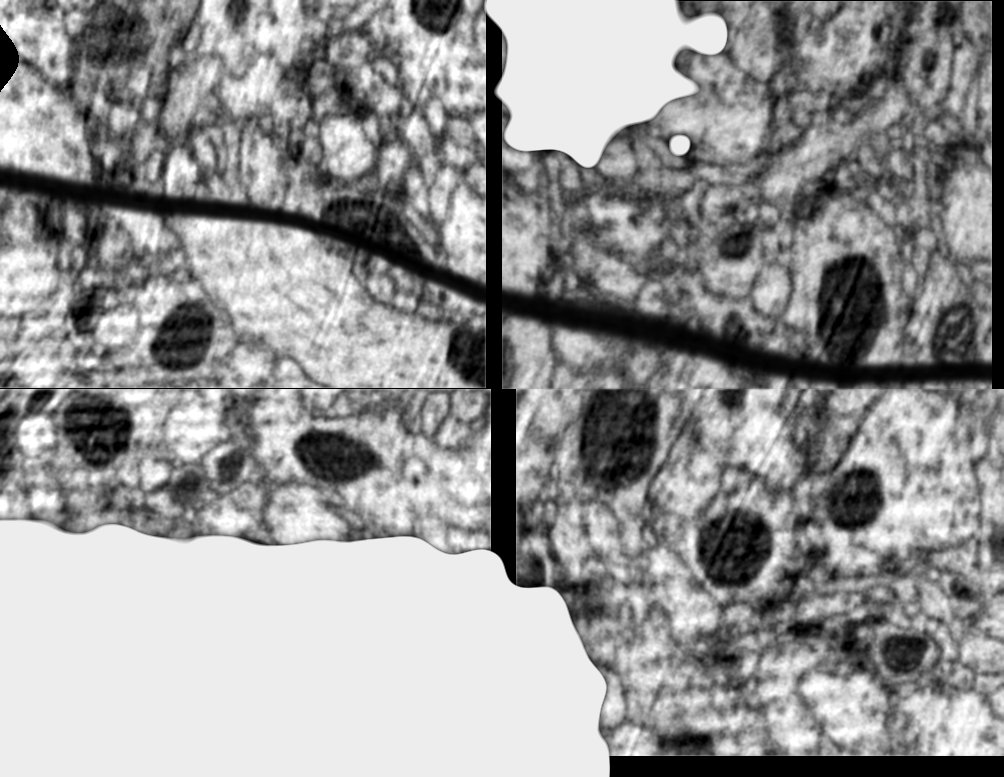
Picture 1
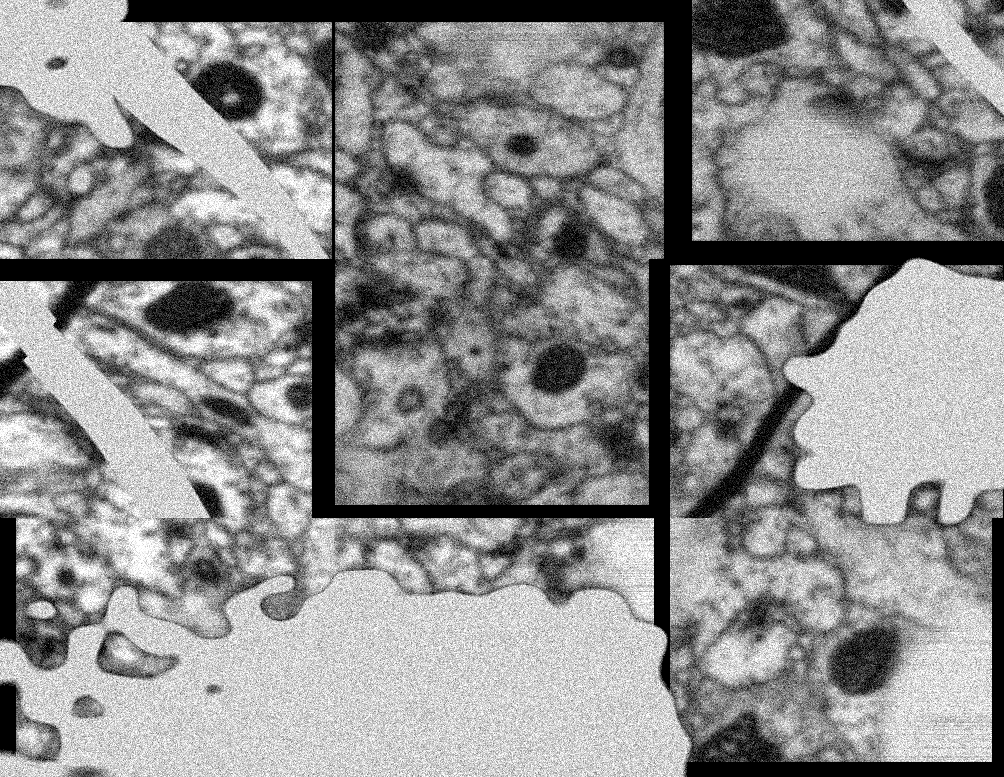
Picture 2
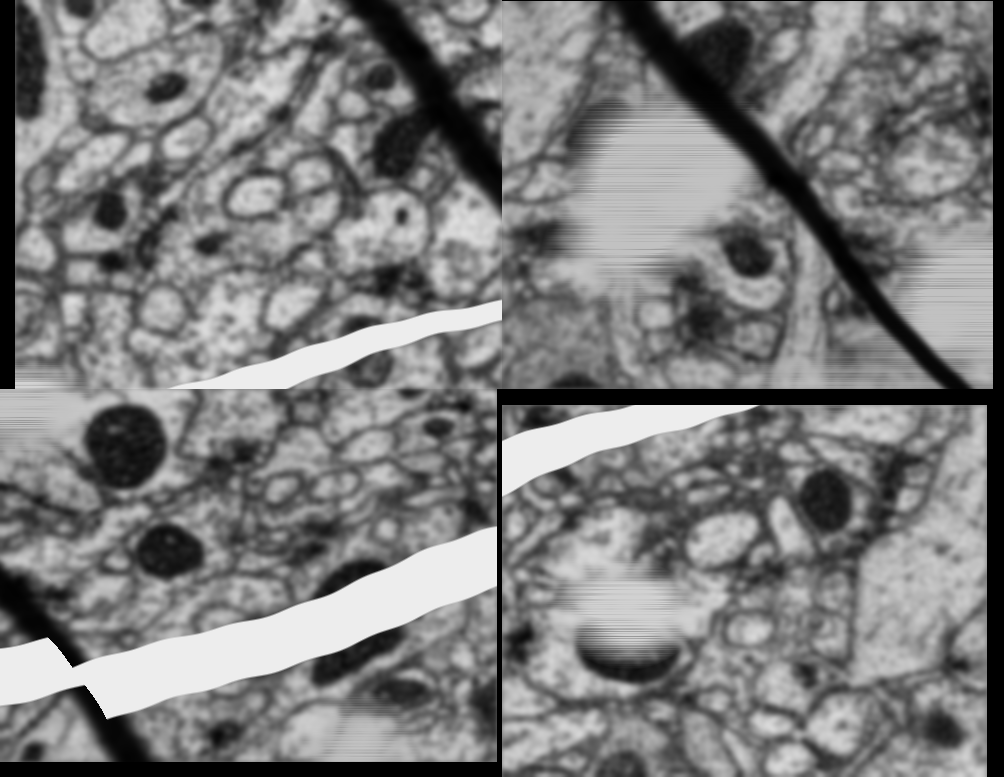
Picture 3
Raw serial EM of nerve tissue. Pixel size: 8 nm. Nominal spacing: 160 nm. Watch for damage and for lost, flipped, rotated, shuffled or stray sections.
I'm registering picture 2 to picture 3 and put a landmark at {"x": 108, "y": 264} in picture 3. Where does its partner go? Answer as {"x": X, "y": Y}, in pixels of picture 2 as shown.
{"x": 578, "y": 534}

